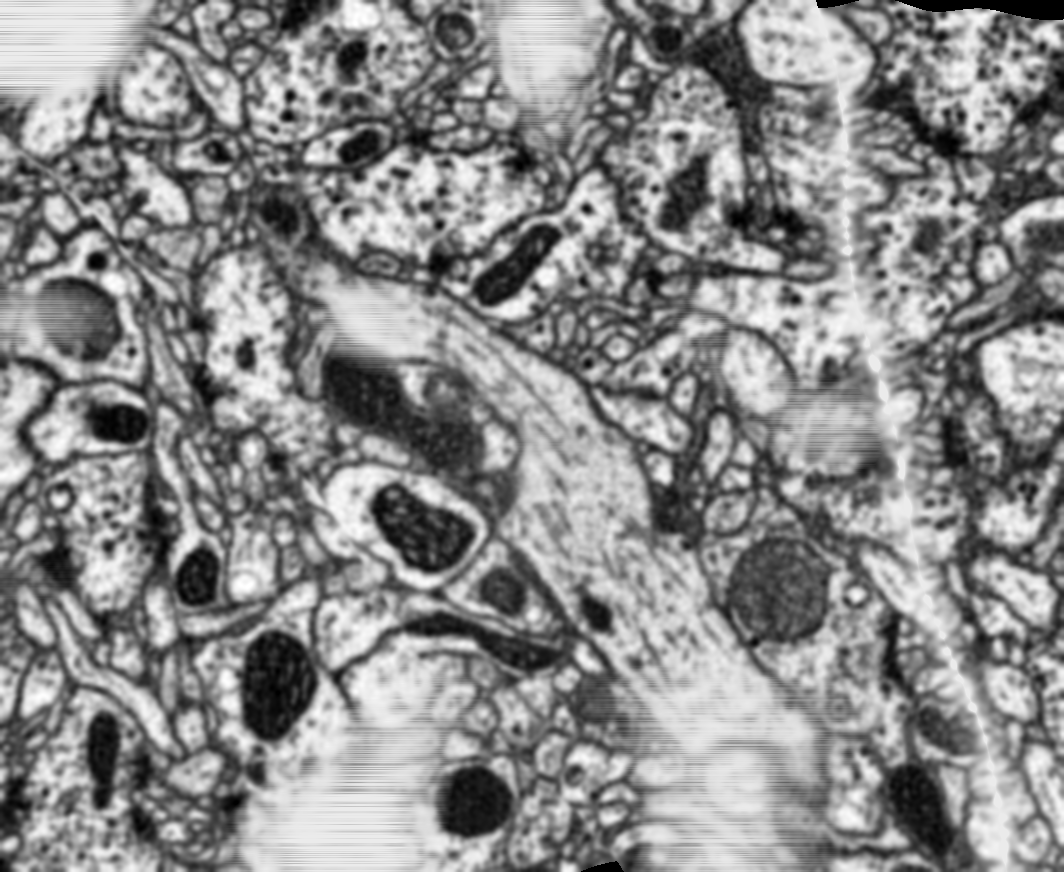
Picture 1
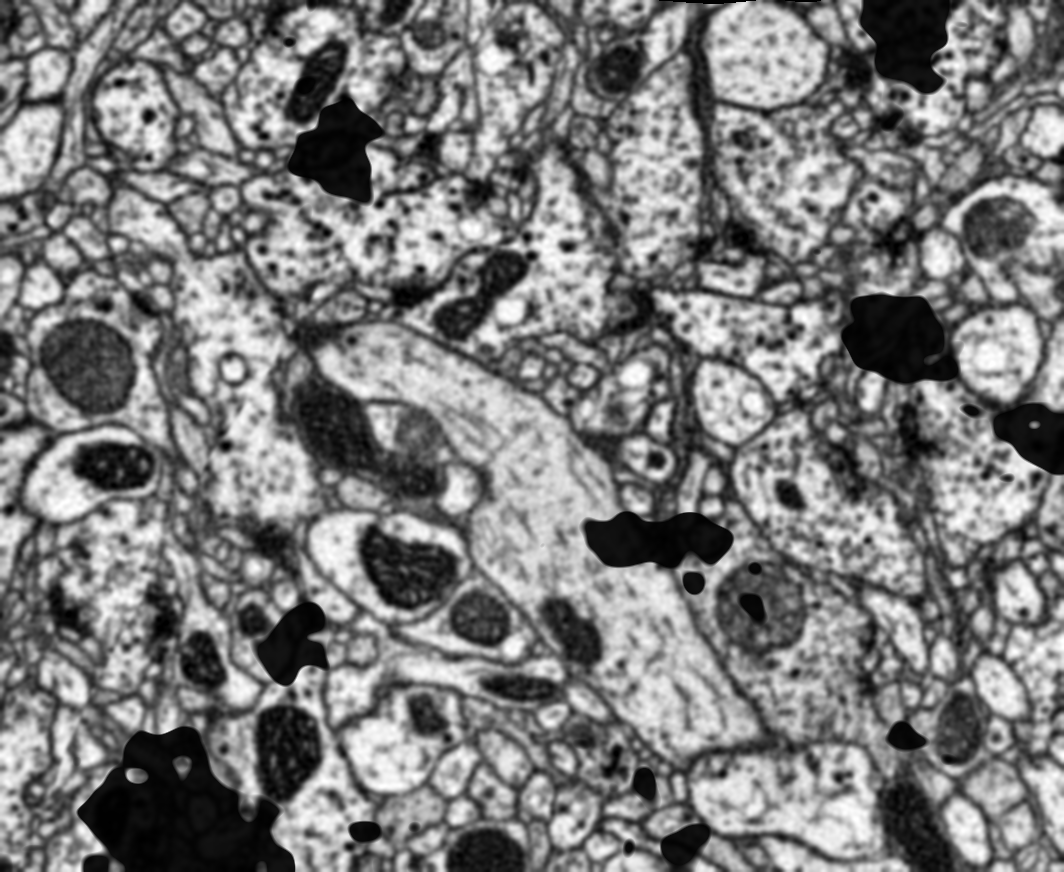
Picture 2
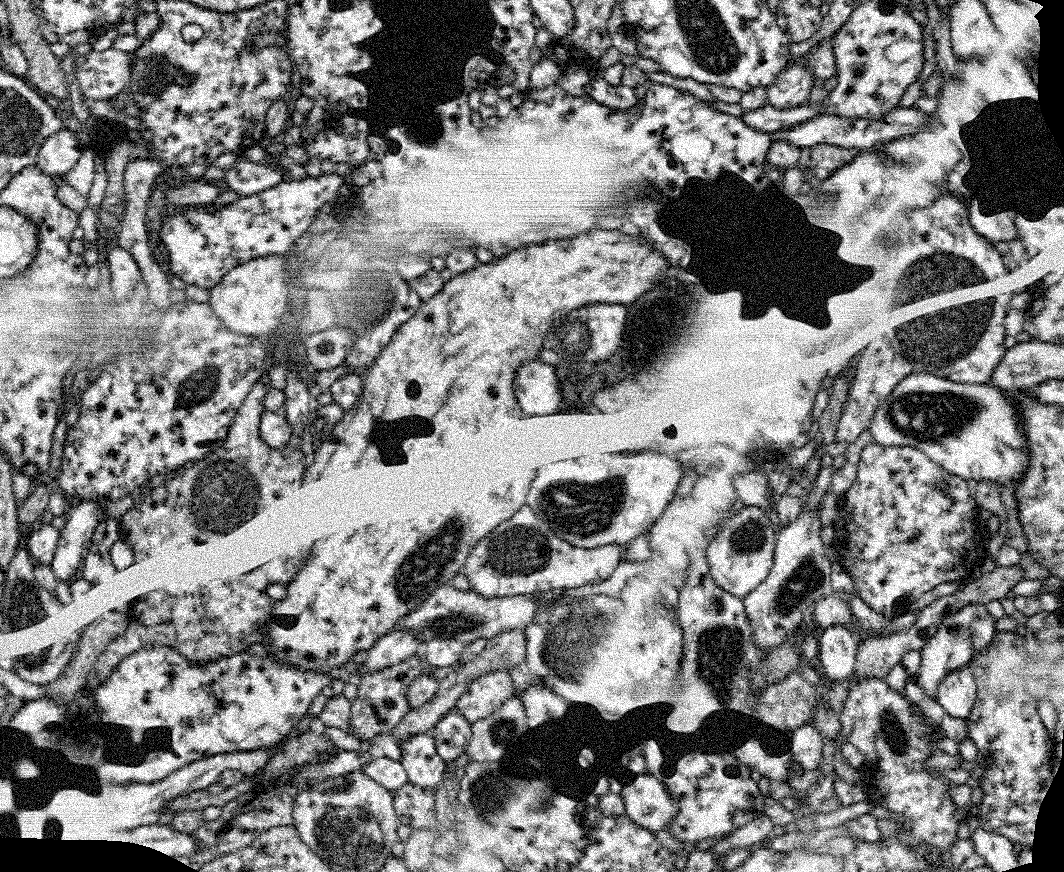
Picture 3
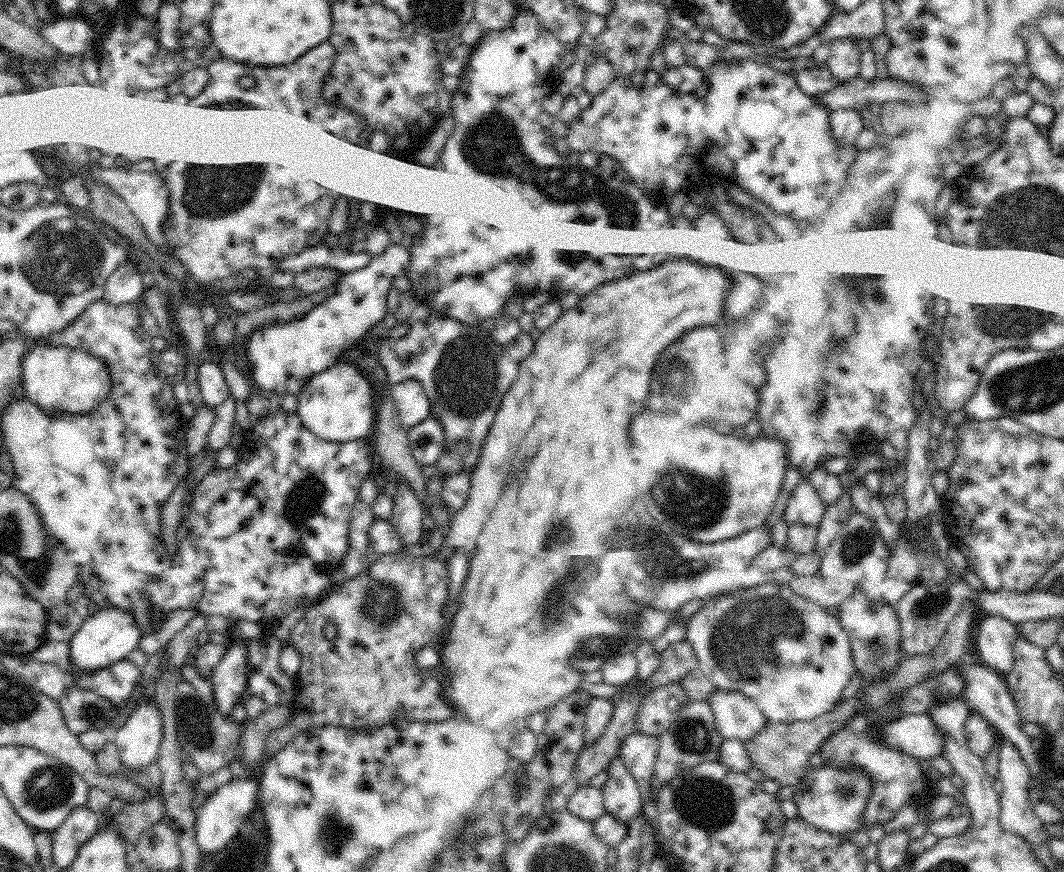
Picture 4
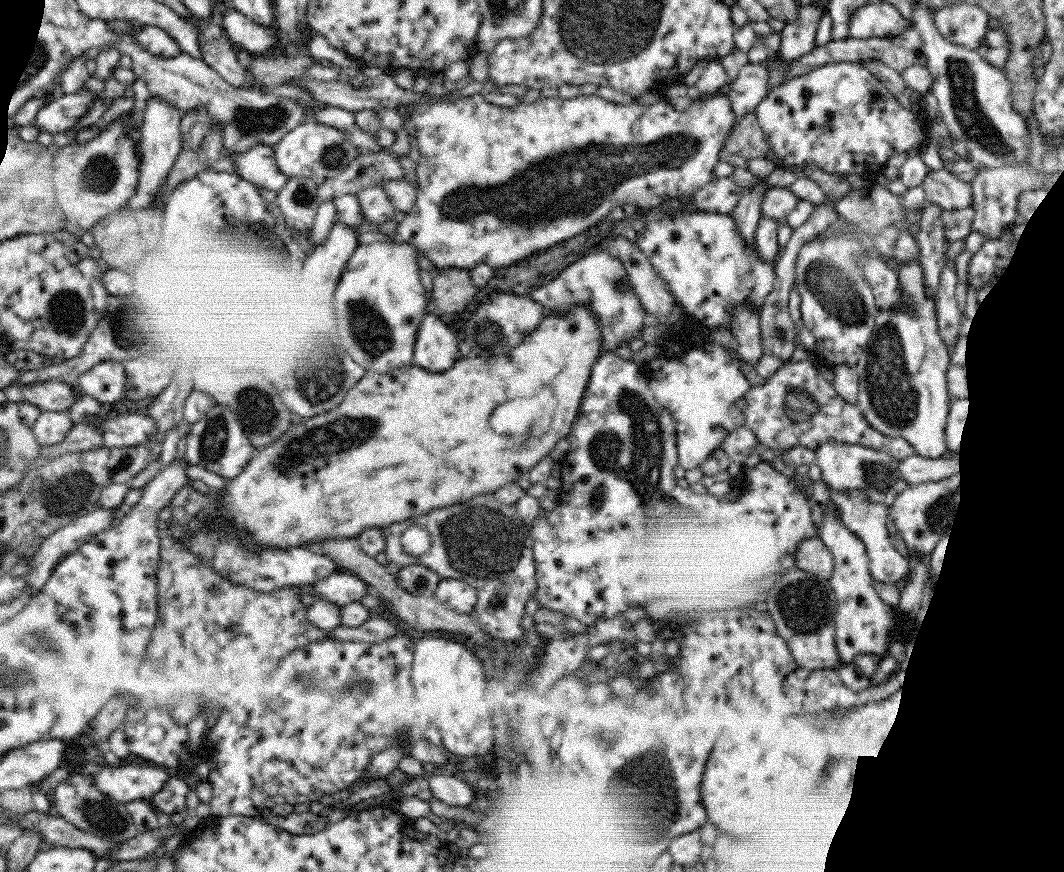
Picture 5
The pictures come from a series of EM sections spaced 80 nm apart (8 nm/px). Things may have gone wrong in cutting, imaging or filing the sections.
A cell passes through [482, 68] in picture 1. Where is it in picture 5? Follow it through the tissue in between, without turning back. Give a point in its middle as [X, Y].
[872, 472]

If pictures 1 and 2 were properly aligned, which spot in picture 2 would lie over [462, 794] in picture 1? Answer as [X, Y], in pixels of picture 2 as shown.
[474, 855]

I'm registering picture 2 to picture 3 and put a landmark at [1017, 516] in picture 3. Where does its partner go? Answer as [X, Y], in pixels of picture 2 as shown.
[13, 565]

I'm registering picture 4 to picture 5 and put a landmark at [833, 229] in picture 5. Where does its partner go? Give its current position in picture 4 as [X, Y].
[816, 14]

